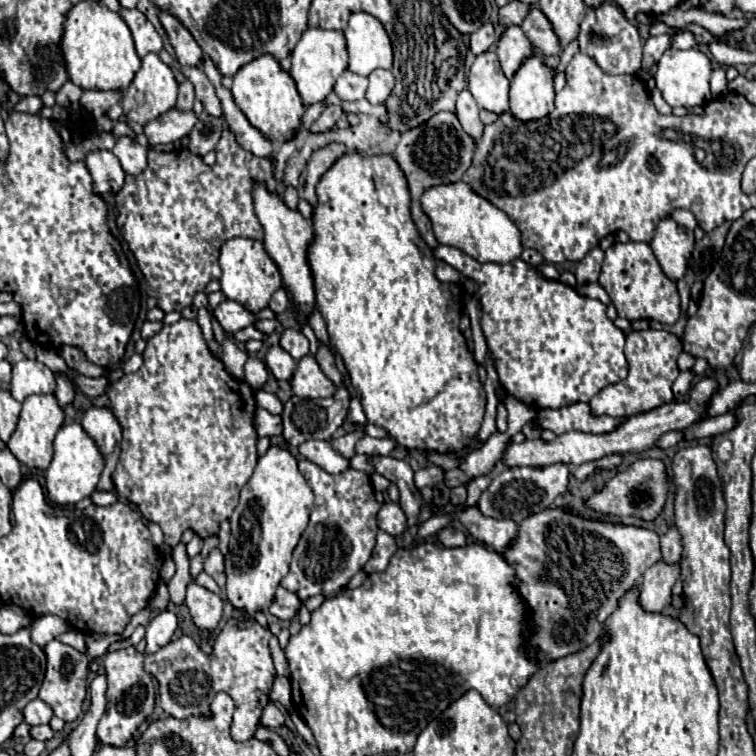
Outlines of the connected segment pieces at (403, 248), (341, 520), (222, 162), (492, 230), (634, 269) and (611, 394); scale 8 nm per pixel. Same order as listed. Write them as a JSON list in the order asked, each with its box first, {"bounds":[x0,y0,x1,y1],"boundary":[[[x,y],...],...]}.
[{"bounds":[308,152,486,450],"boundary":[[[346,152],[342,154],[332,168],[324,172],[316,186],[316,196],[318,204],[314,206],[312,214],[312,228],[314,228],[314,240],[308,246],[308,266],[312,270],[314,278],[314,290],[316,290],[316,308],[324,316],[330,344],[334,350],[342,356],[344,366],[350,374],[352,386],[358,392],[358,398],[362,402],[364,414],[370,424],[382,426],[388,430],[388,434],[404,448],[414,448],[414,450],[462,450],[464,446],[472,444],[476,432],[480,430],[482,418],[484,418],[484,408],[486,408],[486,392],[478,376],[478,366],[472,356],[472,352],[466,346],[466,340],[462,332],[458,330],[458,318],[460,318],[460,306],[456,306],[456,300],[452,292],[436,278],[434,268],[436,268],[436,258],[428,244],[420,238],[416,232],[416,226],[410,218],[410,190],[406,176],[394,156],[390,154],[378,154],[378,156],[360,156],[358,152]]]},{"bounds":[280,458,380,600],"boundary":[[[306,458],[298,462],[298,468],[314,492],[314,510],[294,550],[296,566],[290,568],[280,584],[298,594],[300,600],[306,600],[314,594],[336,594],[338,588],[346,586],[348,580],[364,568],[376,544],[376,516],[380,504],[374,498],[370,476],[364,472],[348,470],[342,474],[328,474]]]},{"bounds":[116,128,278,312],"boundary":[[[224,128],[224,134],[216,146],[214,166],[204,164],[202,158],[192,154],[190,150],[178,150],[178,152],[150,150],[148,168],[140,176],[126,176],[124,188],[116,194],[116,204],[120,212],[118,226],[146,278],[148,296],[154,296],[164,312],[172,310],[182,312],[186,306],[192,306],[194,296],[202,292],[208,286],[208,282],[218,280],[218,252],[226,240],[234,236],[254,240],[264,238],[262,224],[258,222],[254,212],[252,188],[256,182],[264,184],[270,192],[276,192],[278,182],[274,178],[274,160],[260,158],[244,150],[236,142],[230,128]]]},{"bounds":[422,182,522,264],"boundary":[[[464,182],[442,184],[440,188],[430,188],[422,196],[424,212],[428,212],[434,228],[434,236],[440,244],[454,246],[478,262],[506,264],[522,254],[522,234],[518,226],[494,204],[476,196]]]},{"bounds":[600,242,680,324],"boundary":[[[616,242],[606,250],[600,286],[614,302],[618,316],[626,320],[656,320],[674,324],[680,318],[680,292],[660,268],[652,248],[646,242]]]},{"bounds":[590,330,682,418],"boundary":[[[644,330],[644,332],[630,332],[626,336],[624,354],[628,360],[628,378],[602,388],[592,400],[590,408],[594,414],[608,414],[612,418],[630,418],[640,412],[654,410],[662,404],[672,402],[672,384],[678,378],[680,370],[676,366],[676,358],[682,350],[680,338],[664,332],[664,330]]]}]

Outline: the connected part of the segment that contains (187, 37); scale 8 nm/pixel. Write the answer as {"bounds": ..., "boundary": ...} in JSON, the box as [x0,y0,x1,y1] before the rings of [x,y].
{"bounds":[160,10,202,66],"boundary":[[[160,10],[160,22],[170,38],[170,44],[174,46],[178,62],[198,66],[202,62],[202,52],[200,52],[200,46],[196,44],[196,40],[192,38],[192,34],[184,28],[184,24],[166,10]]]}

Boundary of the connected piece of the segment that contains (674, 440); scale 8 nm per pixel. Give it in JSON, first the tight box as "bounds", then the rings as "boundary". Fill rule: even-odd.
{"bounds":[658,430,684,448],"boundary":[[[674,430],[674,432],[666,432],[660,440],[658,440],[658,448],[670,448],[670,446],[676,446],[678,442],[682,442],[684,440],[684,432],[680,432],[680,430]]]}

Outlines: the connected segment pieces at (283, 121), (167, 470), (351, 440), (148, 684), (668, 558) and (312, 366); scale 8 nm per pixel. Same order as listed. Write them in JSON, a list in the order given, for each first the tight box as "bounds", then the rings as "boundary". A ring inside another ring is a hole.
[{"bounds":[232,54,304,140],"boundary":[[[262,54],[252,62],[244,64],[234,74],[232,96],[238,108],[244,112],[248,122],[258,128],[268,140],[286,140],[292,138],[296,128],[300,126],[300,118],[304,112],[302,98],[296,90],[294,78],[282,70],[280,62],[272,54]]]},{"bounds":[110,318,258,546],"boundary":[[[180,318],[176,324],[170,324],[170,326],[164,326],[158,334],[154,334],[152,338],[148,338],[146,342],[146,350],[144,350],[144,364],[140,366],[138,372],[134,374],[124,374],[118,382],[114,382],[110,386],[110,406],[114,410],[114,416],[118,418],[120,426],[122,426],[122,454],[118,458],[118,464],[116,464],[116,476],[112,474],[112,480],[114,486],[116,486],[116,492],[120,498],[126,498],[128,502],[136,504],[142,512],[142,516],[148,520],[148,522],[156,522],[162,532],[164,532],[164,542],[170,544],[170,546],[176,546],[178,544],[178,532],[184,530],[184,528],[192,528],[196,536],[200,538],[208,538],[212,534],[218,534],[220,530],[220,524],[224,520],[230,518],[230,514],[234,512],[236,504],[238,504],[238,498],[240,498],[240,490],[242,486],[246,484],[246,480],[250,478],[252,474],[252,468],[258,460],[258,452],[256,452],[256,442],[258,442],[258,434],[256,434],[256,428],[254,428],[254,414],[256,414],[256,398],[254,398],[254,390],[250,388],[248,382],[244,380],[238,380],[238,378],[232,378],[232,374],[226,370],[226,366],[222,364],[222,360],[218,360],[210,350],[208,350],[208,344],[202,336],[202,330],[198,326],[196,320],[186,320],[186,318]]]},{"bounds":[332,430,366,458],"boundary":[[[356,430],[356,432],[346,432],[346,434],[342,434],[342,436],[338,436],[338,438],[334,438],[332,440],[332,446],[344,456],[344,458],[352,458],[354,454],[356,454],[356,442],[360,440],[360,438],[364,438],[366,436],[366,432],[364,430]]]},{"bounds":[98,646,154,746],"boundary":[[[132,646],[116,652],[108,652],[104,656],[104,670],[108,676],[108,692],[106,692],[106,712],[98,724],[98,740],[110,746],[126,746],[132,740],[134,732],[140,724],[154,712],[154,684],[152,676],[142,666],[144,654],[136,652]]]},{"bounds":[660,528,682,564],"boundary":[[[670,528],[666,534],[662,534],[660,538],[660,546],[662,546],[662,558],[668,564],[674,564],[680,560],[682,556],[682,536],[678,532],[678,528]]]},{"bounds":[290,356,338,398],"boundary":[[[312,356],[298,360],[298,368],[290,384],[294,394],[300,398],[332,398],[338,390],[338,386],[320,370]]]}]

